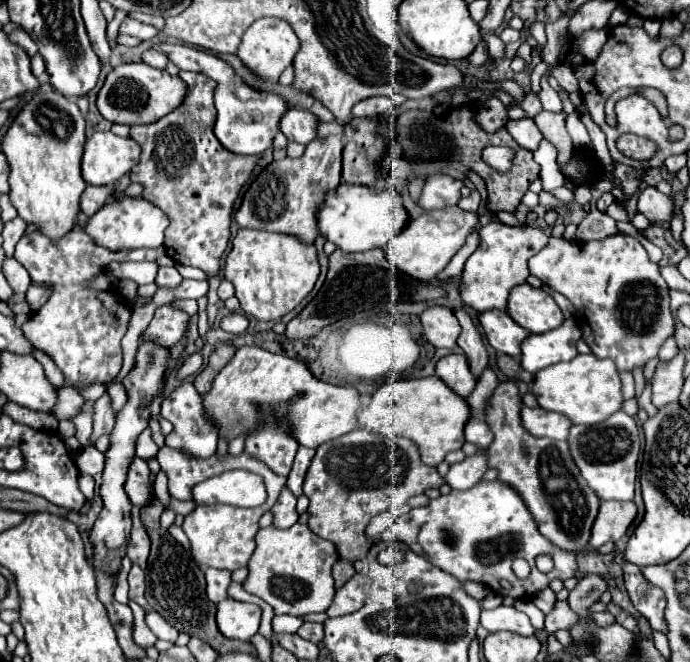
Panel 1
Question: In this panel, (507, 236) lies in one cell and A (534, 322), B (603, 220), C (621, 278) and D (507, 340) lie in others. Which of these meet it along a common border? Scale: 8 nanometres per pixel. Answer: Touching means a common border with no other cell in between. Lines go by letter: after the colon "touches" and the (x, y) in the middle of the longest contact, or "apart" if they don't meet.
A: touches (510, 291)
B: apart
C: touches (535, 254)
D: touches (492, 308)

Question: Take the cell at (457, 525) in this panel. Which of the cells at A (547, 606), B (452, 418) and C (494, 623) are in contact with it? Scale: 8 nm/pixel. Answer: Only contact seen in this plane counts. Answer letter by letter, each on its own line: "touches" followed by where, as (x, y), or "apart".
A: touches (539, 590)
B: apart
C: touches (492, 608)

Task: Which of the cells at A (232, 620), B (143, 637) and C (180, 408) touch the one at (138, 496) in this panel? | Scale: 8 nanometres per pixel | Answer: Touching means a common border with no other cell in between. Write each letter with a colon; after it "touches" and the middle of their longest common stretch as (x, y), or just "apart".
A: apart
B: apart
C: apart

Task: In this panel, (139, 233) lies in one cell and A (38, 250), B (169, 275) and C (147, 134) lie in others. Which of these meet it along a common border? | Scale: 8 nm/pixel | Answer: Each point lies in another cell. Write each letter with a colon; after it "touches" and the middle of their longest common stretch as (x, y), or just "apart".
A: touches (120, 249)
B: apart
C: touches (163, 211)

